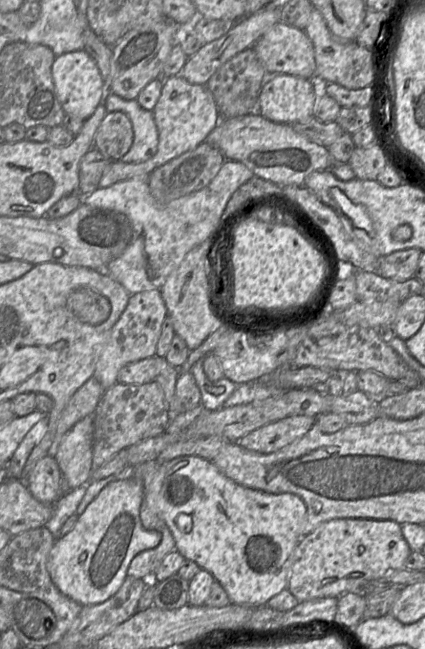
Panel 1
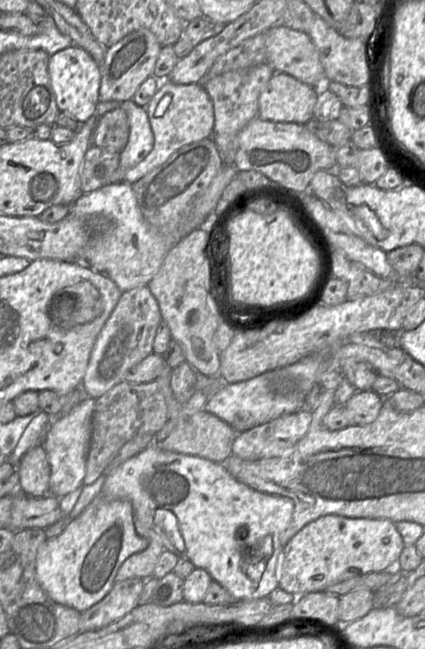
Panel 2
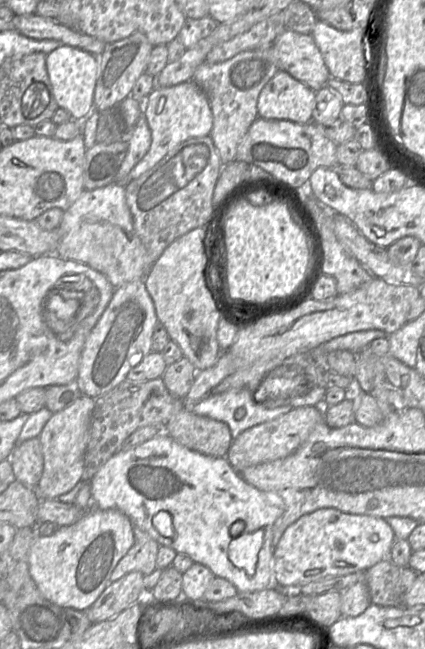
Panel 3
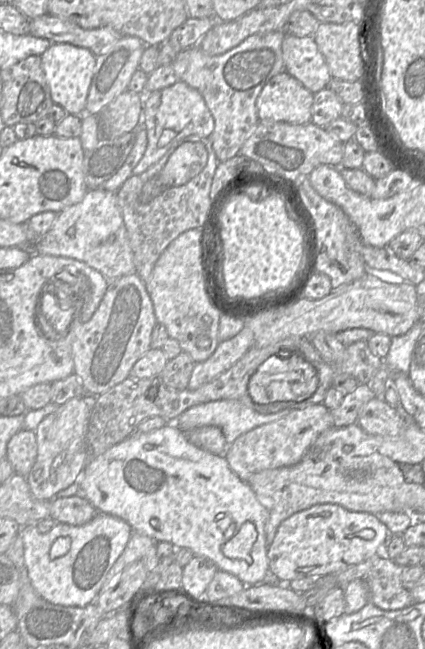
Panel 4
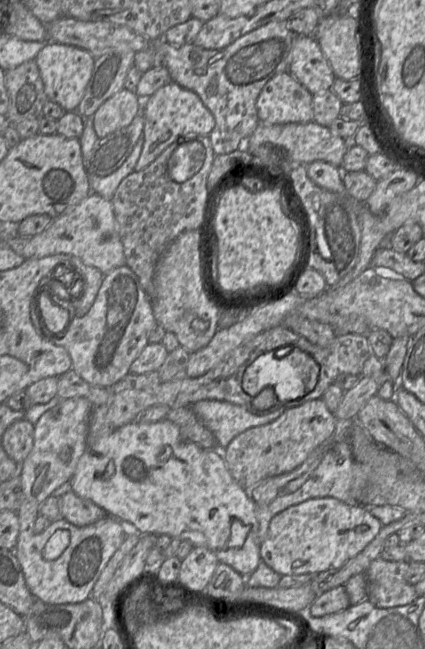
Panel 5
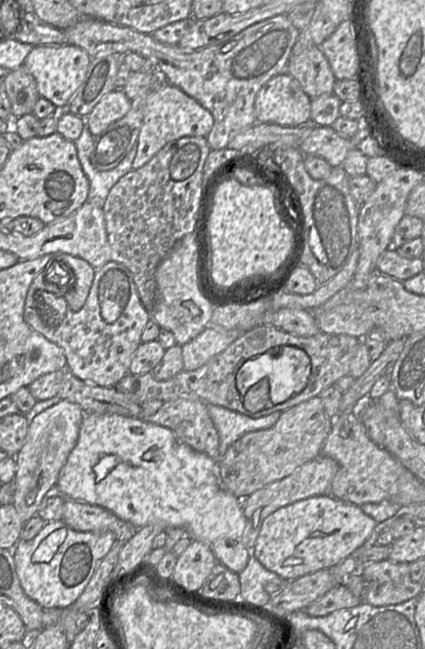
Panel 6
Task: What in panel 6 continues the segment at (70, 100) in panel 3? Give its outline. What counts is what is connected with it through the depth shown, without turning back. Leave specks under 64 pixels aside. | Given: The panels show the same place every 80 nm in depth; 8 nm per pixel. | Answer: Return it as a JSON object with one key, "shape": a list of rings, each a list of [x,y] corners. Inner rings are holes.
{"shape":[[[69,43],[60,46],[34,46],[23,67],[34,77],[40,97],[49,100],[57,109],[66,109],[83,83],[91,60],[84,49]]]}

